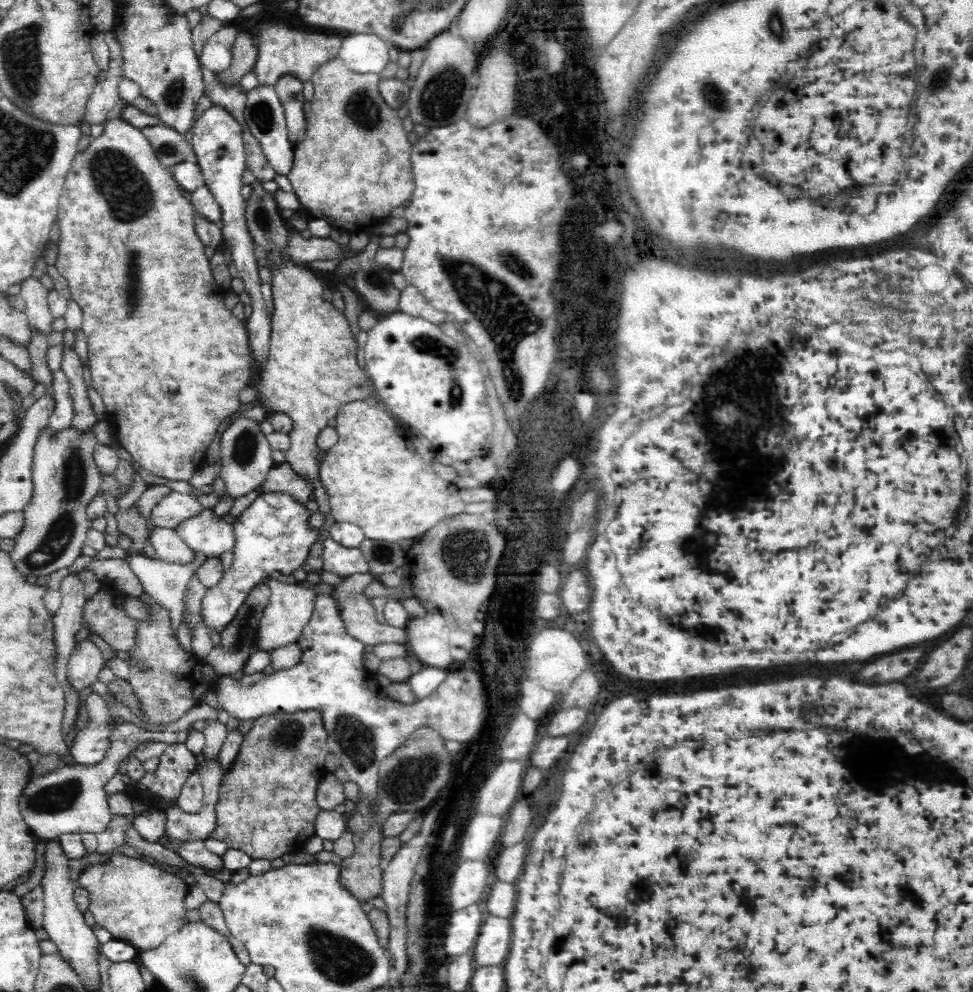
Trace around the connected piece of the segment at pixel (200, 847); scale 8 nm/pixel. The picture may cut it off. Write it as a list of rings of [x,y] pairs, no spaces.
[[[164,834],[158,841],[166,849],[178,853],[184,861],[192,866],[203,868],[205,871],[222,870],[224,868],[222,857],[210,852],[206,848],[204,840],[188,840],[188,842],[178,842],[178,844],[175,844],[175,842],[170,842],[166,839],[166,834]]]

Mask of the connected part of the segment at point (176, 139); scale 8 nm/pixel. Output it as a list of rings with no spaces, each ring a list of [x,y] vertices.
[[[164,124],[142,128],[141,132],[149,141],[160,164],[166,167],[170,168],[175,164],[184,162],[190,154],[190,146],[185,138]]]

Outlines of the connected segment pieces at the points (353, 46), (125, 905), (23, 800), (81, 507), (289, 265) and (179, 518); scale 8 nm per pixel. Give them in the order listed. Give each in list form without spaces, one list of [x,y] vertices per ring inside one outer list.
[[[374,34],[347,35],[338,55],[351,72],[380,75],[389,63],[388,50],[392,45]]]
[[[114,852],[108,862],[85,868],[76,880],[76,884],[88,891],[88,910],[95,918],[97,927],[106,928],[112,934],[112,938],[128,941],[128,944],[139,951],[156,948],[167,936],[170,936],[170,933],[175,933],[189,922],[184,917],[187,911],[184,908],[184,897],[190,886],[177,875],[163,869],[162,865],[149,859],[132,858]]]
[[[122,722],[116,725],[110,741],[106,756],[102,762],[94,766],[82,766],[77,762],[74,766],[62,764],[48,776],[31,777],[19,798],[19,809],[33,836],[40,840],[50,840],[67,833],[96,835],[111,824],[112,814],[109,811],[108,794],[104,791],[104,785],[118,773],[117,768],[120,762],[127,758],[137,746],[148,741],[158,744],[158,736],[131,722]]]
[[[44,426],[38,434],[32,454],[34,492],[30,504],[22,510],[24,526],[13,538],[15,544],[9,553],[18,572],[30,576],[30,580],[72,566],[81,554],[89,529],[88,504],[100,493],[101,476],[93,457],[96,443],[92,430],[79,432],[71,426],[60,433]]]
[[[262,183],[251,184],[252,192],[246,206],[246,225],[254,244],[264,248],[271,262],[272,272],[272,312],[270,353],[264,370],[262,370],[262,382],[258,386],[260,399],[268,408],[269,413],[284,413],[292,419],[292,430],[288,432],[290,446],[285,452],[285,462],[300,473],[306,479],[312,479],[312,484],[319,476],[319,464],[317,456],[319,448],[317,445],[318,434],[328,426],[328,420],[337,414],[337,410],[346,403],[353,400],[364,400],[369,397],[369,385],[365,378],[365,371],[358,365],[357,342],[352,337],[350,325],[344,314],[328,301],[327,290],[320,279],[318,279],[310,268],[300,266],[287,256],[281,255],[281,250],[286,246],[289,239],[289,225],[281,218],[279,207],[274,194],[266,192]]]
[[[170,491],[152,510],[148,520],[150,526],[175,529],[187,518],[198,516],[204,508],[198,503],[197,494]]]

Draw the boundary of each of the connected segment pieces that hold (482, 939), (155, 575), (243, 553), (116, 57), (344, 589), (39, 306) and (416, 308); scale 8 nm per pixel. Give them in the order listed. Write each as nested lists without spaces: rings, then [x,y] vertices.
[[[488,916],[480,927],[473,945],[474,964],[477,967],[500,966],[510,948],[510,920]]]
[[[201,552],[195,554],[194,561],[188,565],[167,563],[165,561],[150,559],[144,555],[137,554],[125,558],[126,562],[129,563],[131,572],[138,578],[141,586],[144,588],[144,592],[148,592],[150,596],[154,596],[155,600],[158,600],[160,604],[164,604],[165,608],[168,608],[172,628],[179,628],[179,625],[183,620],[185,608],[183,595],[187,590],[187,585],[192,579],[194,572],[204,564],[206,559],[206,555]]]
[[[270,491],[260,494],[241,512],[232,524],[235,536],[232,566],[229,570],[225,570],[224,576],[218,584],[208,589],[201,603],[202,609],[199,615],[208,629],[216,630],[218,633],[224,631],[224,628],[236,618],[238,610],[240,610],[250,592],[258,584],[263,583],[268,574],[280,572],[284,576],[290,576],[295,570],[303,568],[310,548],[318,543],[318,536],[320,536],[318,530],[310,528],[308,520],[310,520],[310,512],[304,508],[304,504],[300,504],[300,501],[294,499],[294,496],[286,491]]]
[[[107,31],[104,38],[110,51],[110,70],[107,72],[106,79],[98,83],[94,88],[86,112],[84,112],[83,123],[103,124],[106,122],[107,114],[119,101],[119,83],[124,79],[122,73],[122,48],[116,40],[114,32]]]
[[[371,573],[354,574],[344,577],[341,584],[334,585],[336,590],[331,598],[337,602],[337,609],[343,618],[343,622],[345,622],[345,628],[347,628],[347,632],[350,633],[350,636],[356,637],[356,639],[361,640],[365,645],[386,643],[405,644],[407,630],[394,628],[387,624],[380,624],[380,622],[378,622],[378,617],[376,617],[376,611],[374,611],[374,607],[370,604],[370,599],[364,594],[368,585],[375,580],[376,578],[374,578]]]
[[[30,277],[21,282],[19,295],[25,302],[24,311],[29,320],[29,327],[44,336],[52,334],[52,322],[55,321],[47,303],[48,293],[49,290],[40,283],[38,278]]]
[[[408,285],[400,292],[398,310],[410,316],[422,317],[432,324],[438,325],[449,318],[448,314],[434,308],[414,285]]]

